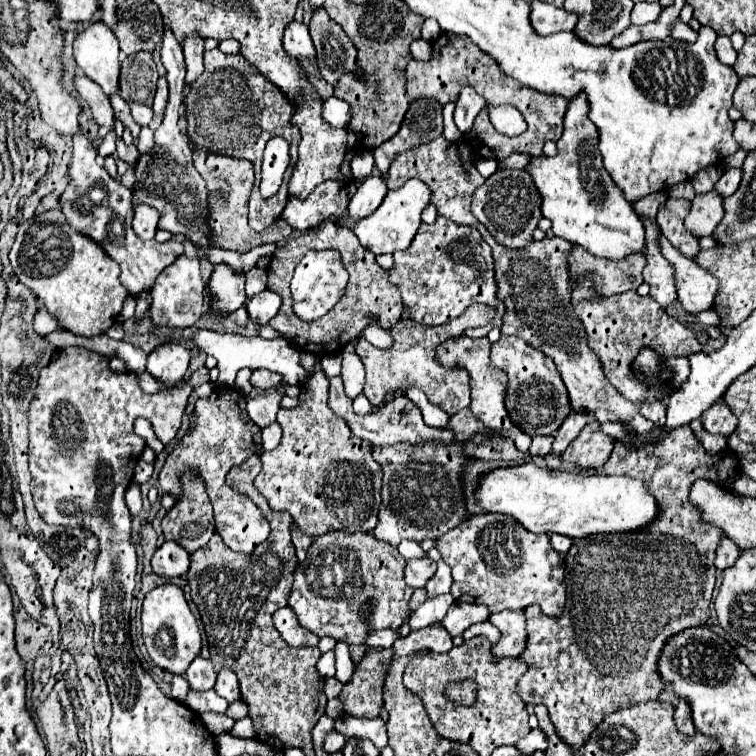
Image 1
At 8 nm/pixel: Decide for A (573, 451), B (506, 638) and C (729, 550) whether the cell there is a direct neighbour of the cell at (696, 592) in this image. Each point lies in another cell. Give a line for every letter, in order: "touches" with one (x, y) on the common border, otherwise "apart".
A: touches (608, 458)
B: touches (526, 632)
C: touches (715, 552)

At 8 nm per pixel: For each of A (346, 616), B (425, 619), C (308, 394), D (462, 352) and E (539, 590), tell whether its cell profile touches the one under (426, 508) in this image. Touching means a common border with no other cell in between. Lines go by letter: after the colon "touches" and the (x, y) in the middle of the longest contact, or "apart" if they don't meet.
A: touches (383, 540)
B: apart
C: touches (380, 486)
D: touches (481, 421)
E: touches (451, 529)

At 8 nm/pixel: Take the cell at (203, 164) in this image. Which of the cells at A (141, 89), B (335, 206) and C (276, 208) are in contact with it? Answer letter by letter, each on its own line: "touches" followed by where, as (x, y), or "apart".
A: apart
B: touches (287, 223)
C: touches (248, 218)

